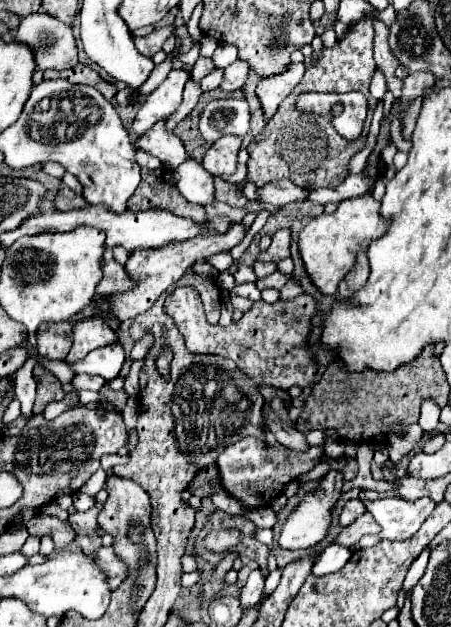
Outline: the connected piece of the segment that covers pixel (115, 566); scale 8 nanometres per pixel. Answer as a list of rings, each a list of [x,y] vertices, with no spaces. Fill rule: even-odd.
[[[112,546],[100,548],[96,556],[98,556],[98,566],[102,566],[110,588],[118,588],[122,580],[126,580],[126,564],[122,564],[122,558],[114,552]]]

